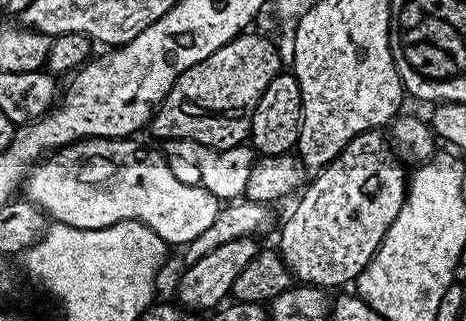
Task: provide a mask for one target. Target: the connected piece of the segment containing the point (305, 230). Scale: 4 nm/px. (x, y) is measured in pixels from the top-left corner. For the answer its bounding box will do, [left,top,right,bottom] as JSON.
[278,129,410,289]

